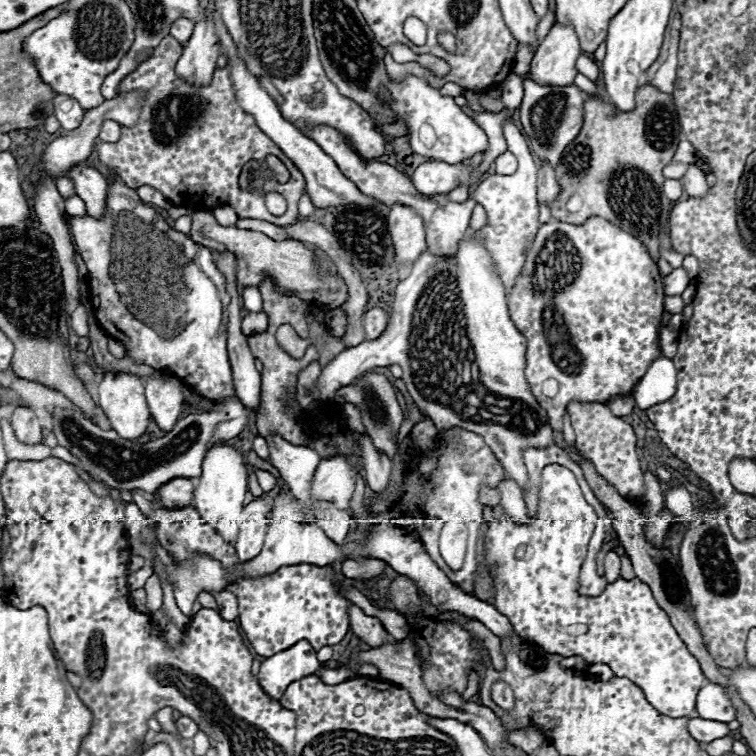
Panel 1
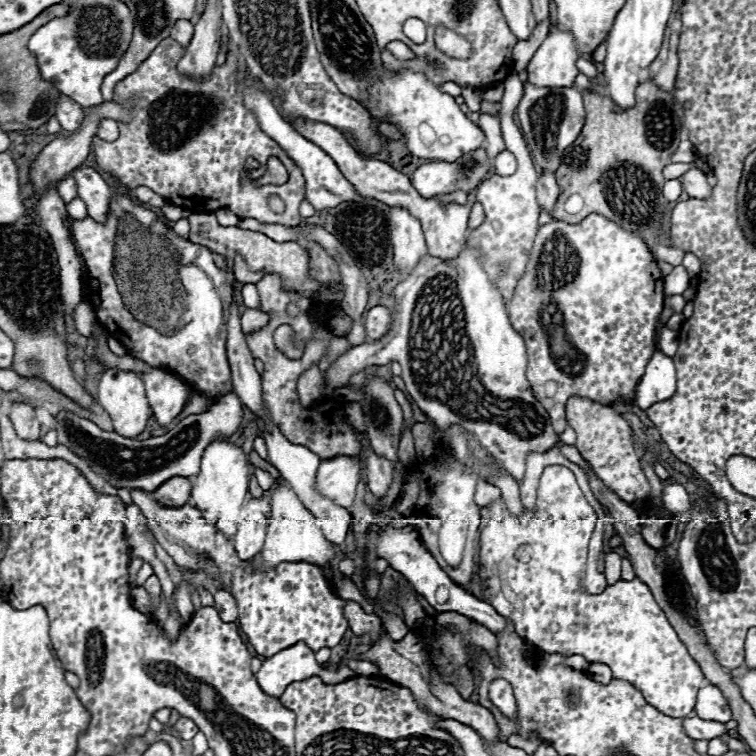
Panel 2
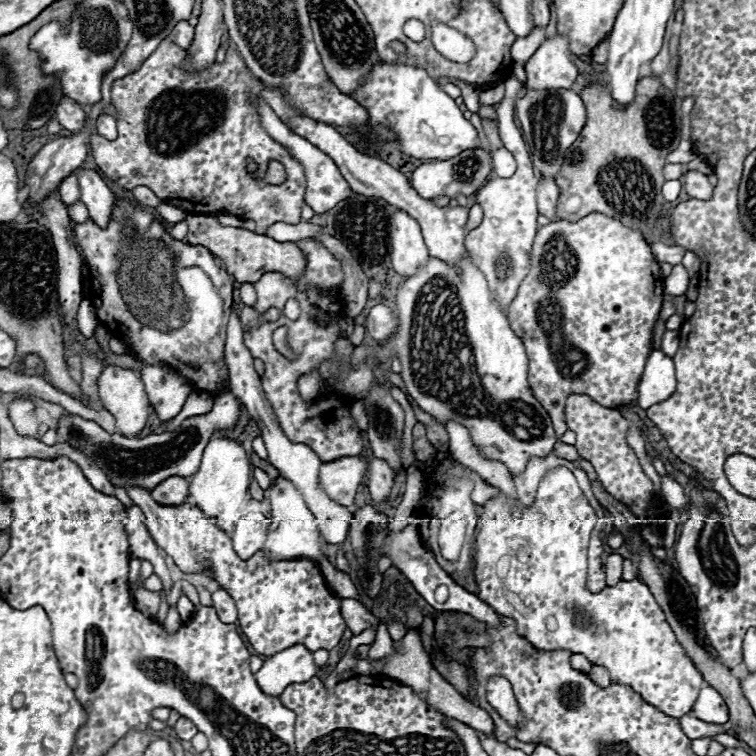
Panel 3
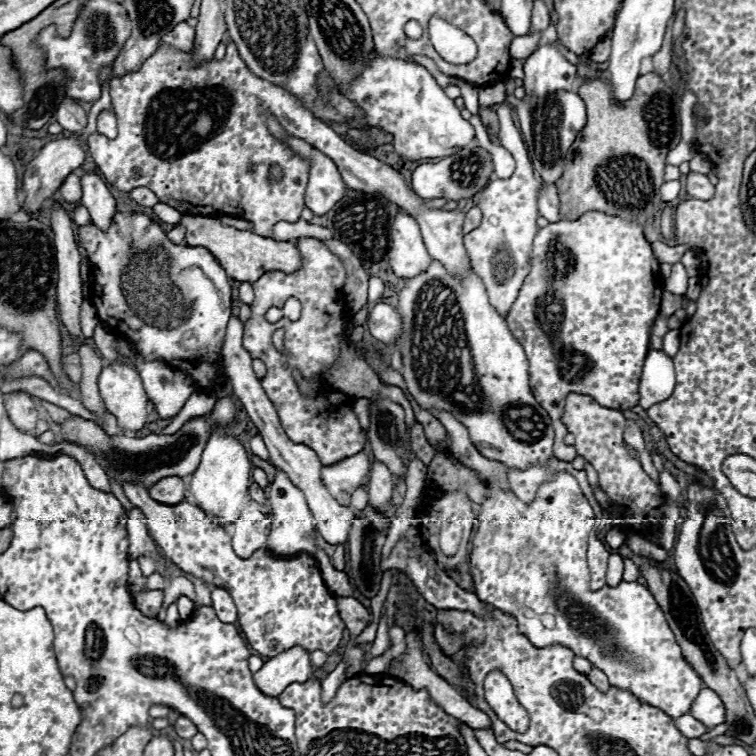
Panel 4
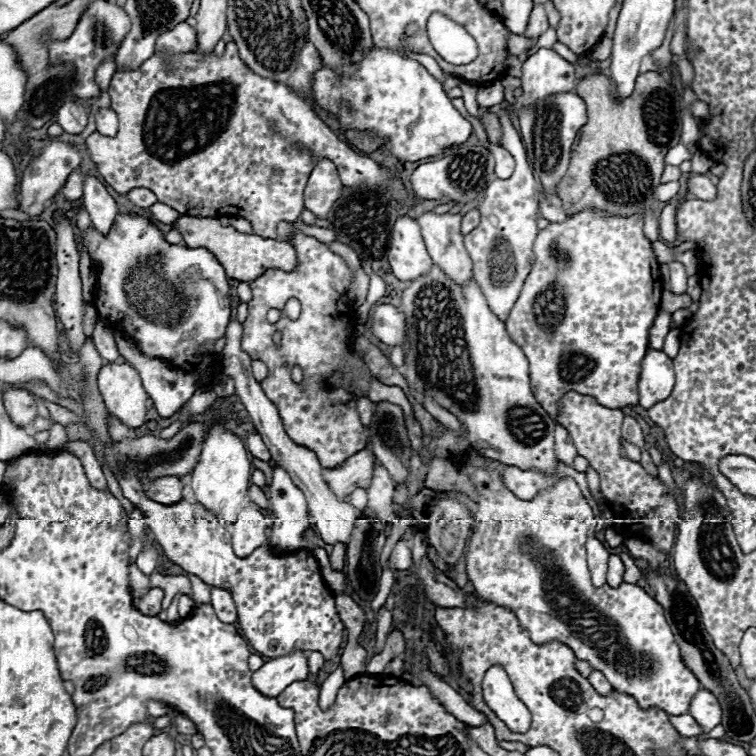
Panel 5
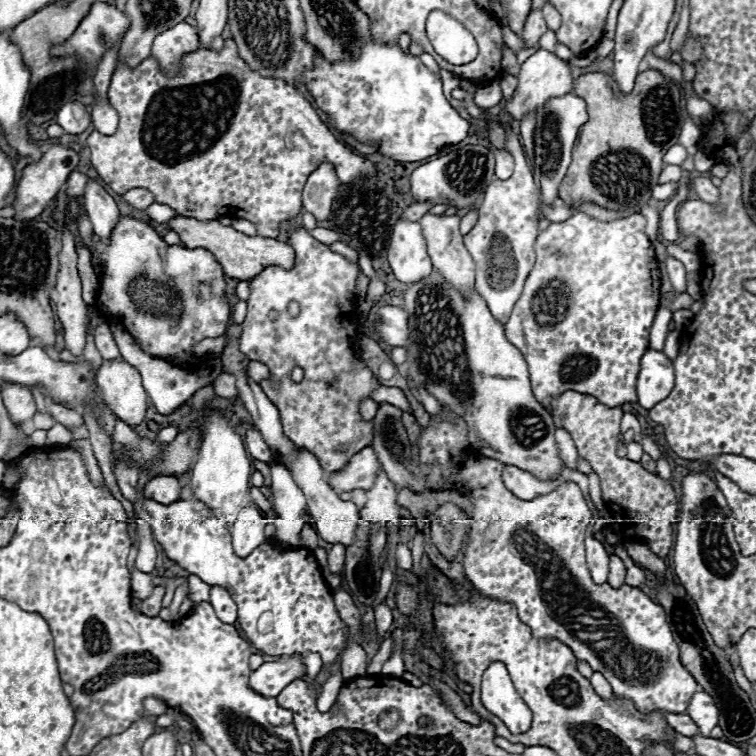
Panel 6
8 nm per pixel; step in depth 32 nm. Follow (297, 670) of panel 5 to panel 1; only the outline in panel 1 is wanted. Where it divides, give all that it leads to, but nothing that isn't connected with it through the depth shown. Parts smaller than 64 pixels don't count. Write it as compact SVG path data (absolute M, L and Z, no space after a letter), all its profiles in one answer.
M300 640L288 650L266 658L260 666L258 680L268 696L280 700L290 682L306 678L316 670L320 670L316 650L306 640Z

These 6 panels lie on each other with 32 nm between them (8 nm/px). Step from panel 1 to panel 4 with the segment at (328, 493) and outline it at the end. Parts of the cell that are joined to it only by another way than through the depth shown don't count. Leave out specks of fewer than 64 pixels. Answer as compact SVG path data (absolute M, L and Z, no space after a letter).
M360 452L336 464L322 466L322 484L340 504L348 506L354 490L368 484L370 464L372 464L370 456L366 452Z

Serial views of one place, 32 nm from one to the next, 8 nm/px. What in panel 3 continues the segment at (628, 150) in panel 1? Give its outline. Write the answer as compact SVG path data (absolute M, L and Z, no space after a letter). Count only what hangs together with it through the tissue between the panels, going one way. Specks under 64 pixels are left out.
M646 76L646 78L642 78L642 80L638 82L638 86L636 86L636 98L634 98L634 102L632 102L630 106L618 106L618 104L610 98L610 94L604 90L604 86L600 86L600 84L590 84L590 86L582 88L580 96L582 96L582 100L584 100L588 118L586 118L586 126L582 128L580 136L576 138L576 142L566 150L564 164L562 164L562 168L560 168L558 176L556 176L556 184L560 186L560 198L558 198L558 206L556 206L556 216L558 216L560 220L578 222L580 218L584 218L584 216L590 214L590 212L600 212L600 214L606 214L606 216L610 216L610 218L620 220L620 222L622 222L624 226L628 226L628 228L640 230L640 232L644 234L644 238L648 240L648 234L658 226L658 220L664 216L664 210L666 210L666 206L668 206L668 202L662 198L662 192L660 192L662 184L666 182L662 170L664 170L664 166L668 164L668 160L666 160L668 154L674 152L674 150L678 148L678 144L680 144L680 126L682 126L682 124L680 124L680 116L682 116L682 114L680 114L680 100L674 96L672 90L664 88L654 76Z

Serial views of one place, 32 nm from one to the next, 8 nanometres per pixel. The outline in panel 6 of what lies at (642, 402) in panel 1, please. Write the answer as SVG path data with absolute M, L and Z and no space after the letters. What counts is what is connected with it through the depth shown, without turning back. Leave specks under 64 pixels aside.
M648 350L642 358L642 370L638 374L638 404L650 410L656 402L662 402L674 386L672 362L660 350Z

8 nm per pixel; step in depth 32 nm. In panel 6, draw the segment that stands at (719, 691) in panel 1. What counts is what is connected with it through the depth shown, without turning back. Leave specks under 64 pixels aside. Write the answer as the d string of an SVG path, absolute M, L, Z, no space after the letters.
M696 692L690 700L690 706L686 710L692 720L696 722L696 726L700 728L702 736L708 736L710 730L718 724L718 706L714 702L714 698L708 692Z

